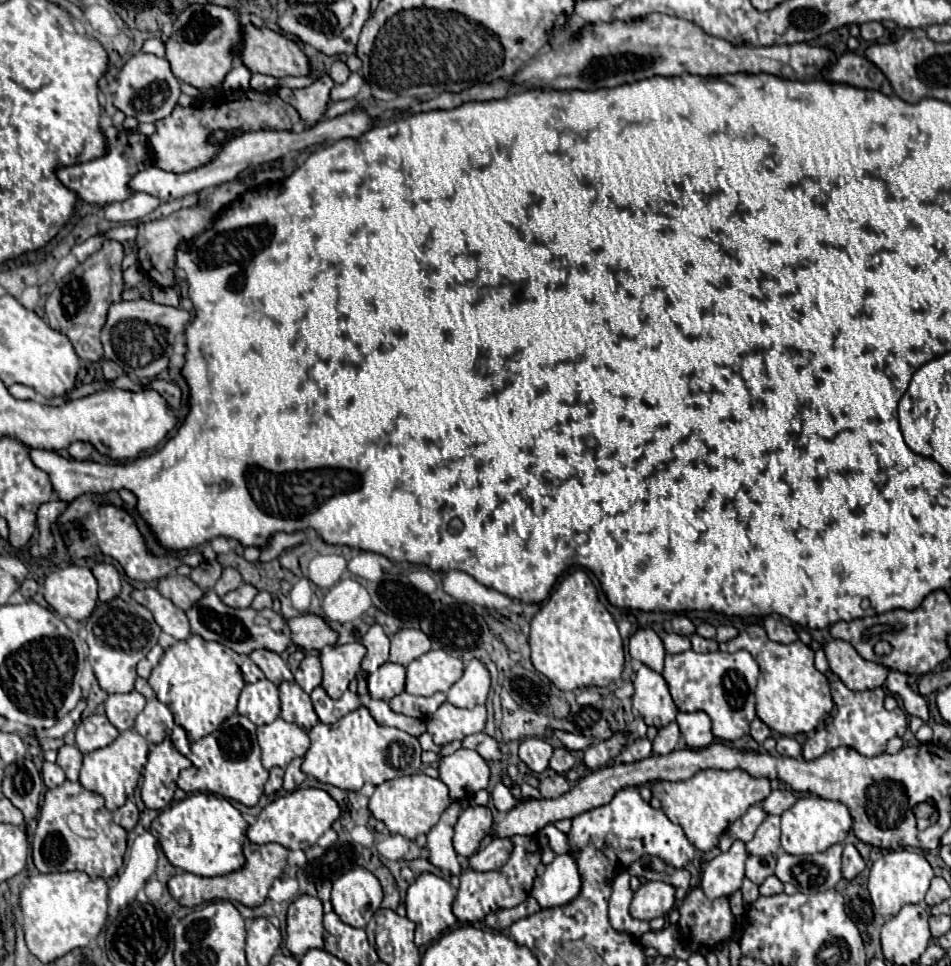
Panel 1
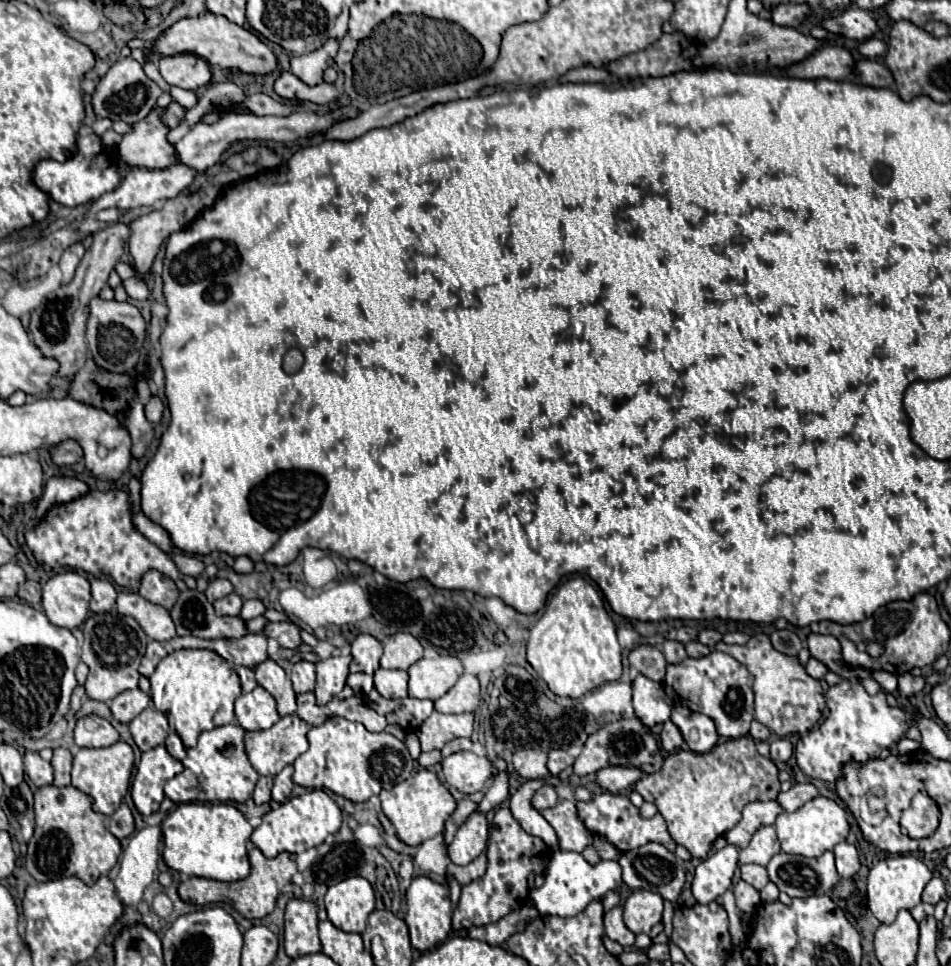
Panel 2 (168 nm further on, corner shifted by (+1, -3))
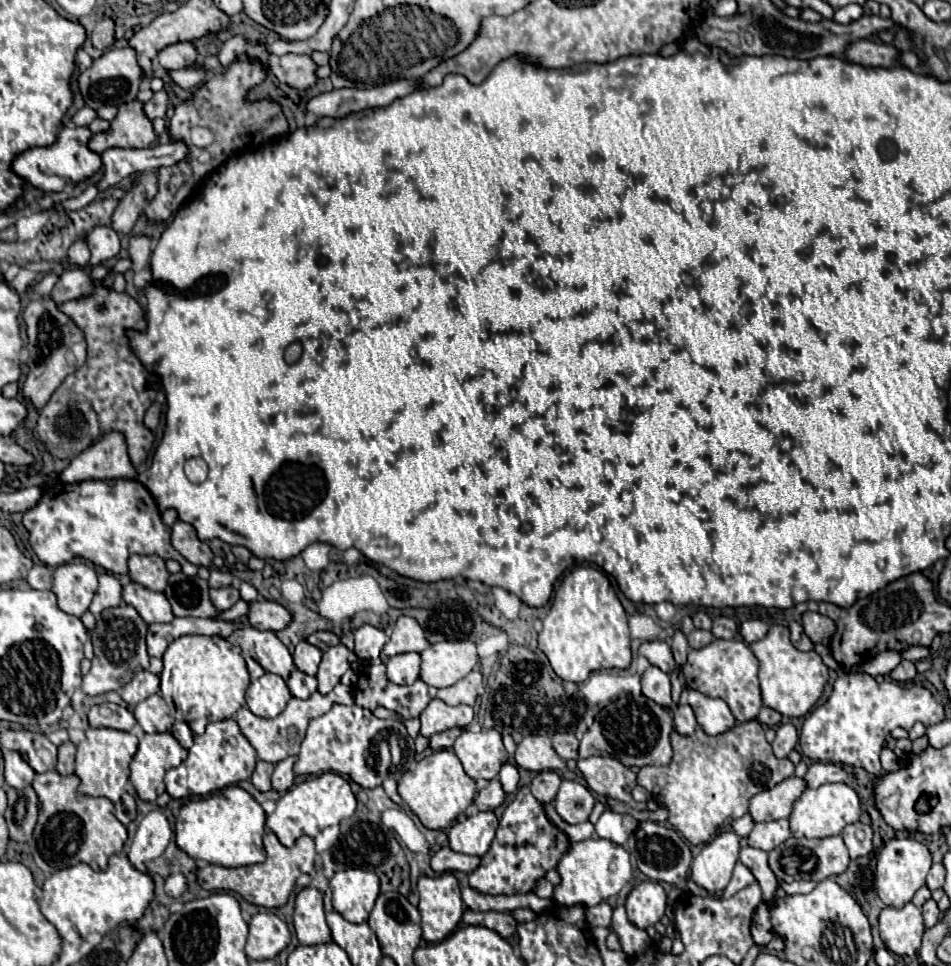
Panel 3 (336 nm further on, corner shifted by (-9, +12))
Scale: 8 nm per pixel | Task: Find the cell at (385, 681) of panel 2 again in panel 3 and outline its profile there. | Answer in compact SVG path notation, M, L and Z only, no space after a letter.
M416 652L396 654L388 660L388 678L394 684L414 684L420 674L420 656Z

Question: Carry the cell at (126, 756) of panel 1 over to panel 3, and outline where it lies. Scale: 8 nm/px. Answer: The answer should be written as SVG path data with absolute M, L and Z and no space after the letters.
M88 728L86 740L80 742L76 752L76 776L80 778L78 792L88 796L104 796L118 802L126 792L126 782L130 778L130 762L138 748L138 738L132 732L120 732L112 728Z

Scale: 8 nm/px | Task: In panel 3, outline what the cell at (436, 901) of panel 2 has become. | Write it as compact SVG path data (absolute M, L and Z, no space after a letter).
M450 872L420 876L418 894L418 910L422 914L422 938L426 942L444 940L458 926L466 910L460 898L456 876Z

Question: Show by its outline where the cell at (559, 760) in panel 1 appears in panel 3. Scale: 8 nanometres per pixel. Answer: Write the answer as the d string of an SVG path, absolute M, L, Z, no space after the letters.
M554 734L552 736L552 744L554 744L554 750L556 754L562 758L562 760L576 760L578 758L578 738L574 734Z

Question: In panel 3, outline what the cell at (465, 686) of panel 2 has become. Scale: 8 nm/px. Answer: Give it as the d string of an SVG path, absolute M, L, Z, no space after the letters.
M476 668L468 676L464 676L462 680L458 680L456 684L452 684L448 688L440 688L438 698L450 706L456 706L456 704L474 706L480 686L482 686L482 672Z

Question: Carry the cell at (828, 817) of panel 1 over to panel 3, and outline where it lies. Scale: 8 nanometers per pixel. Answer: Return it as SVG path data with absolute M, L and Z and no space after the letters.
M822 784L820 788L806 788L794 802L790 814L790 832L794 838L828 838L844 830L844 826L860 820L858 794L846 784Z

